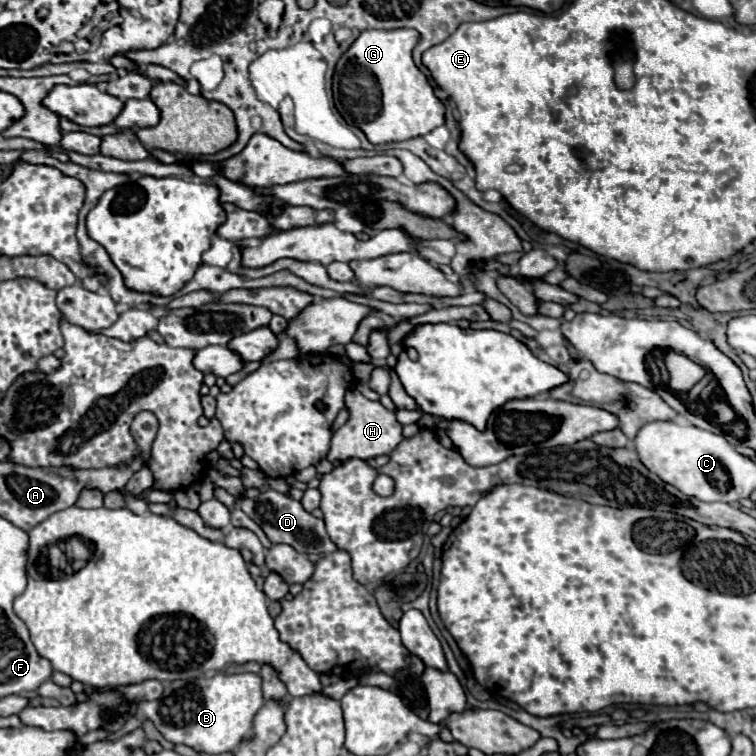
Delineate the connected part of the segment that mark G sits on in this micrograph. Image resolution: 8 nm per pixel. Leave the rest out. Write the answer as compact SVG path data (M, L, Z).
M411 28L397 30L365 30L353 42L353 46L339 58L333 76L333 98L337 110L343 114L347 124L353 124L365 132L371 144L401 142L417 136L425 136L437 126L445 124L445 106L435 96L427 76L415 66L411 50L419 40L419 32Z

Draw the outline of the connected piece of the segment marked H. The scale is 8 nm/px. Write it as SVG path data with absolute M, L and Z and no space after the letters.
M349 390L345 396L345 404L351 412L347 424L343 424L331 440L331 452L327 456L329 462L343 462L343 460L351 460L351 458L359 458L359 460L369 460L375 456L383 456L383 454L391 454L393 448L397 448L397 444L403 440L401 434L401 424L395 418L395 412L383 408L379 402L371 402L367 400L361 392L357 390Z

